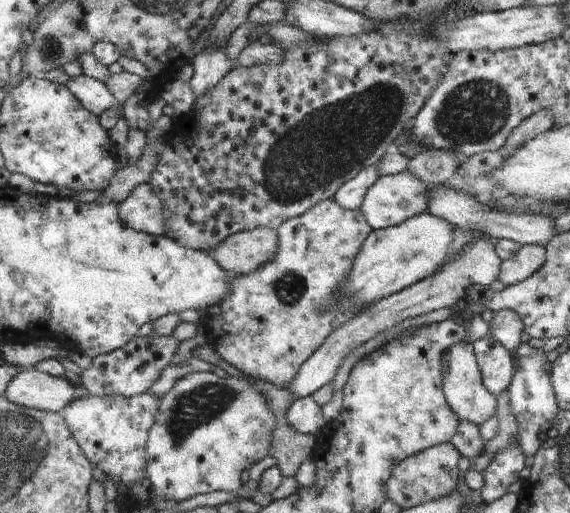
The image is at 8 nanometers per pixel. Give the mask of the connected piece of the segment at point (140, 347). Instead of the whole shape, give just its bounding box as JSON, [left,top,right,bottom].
[82,331,179,397]

